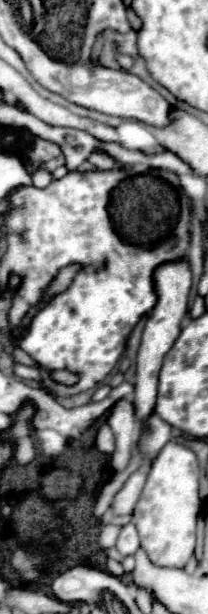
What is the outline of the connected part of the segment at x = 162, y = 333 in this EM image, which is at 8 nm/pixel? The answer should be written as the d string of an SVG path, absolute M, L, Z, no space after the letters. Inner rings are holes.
M176 261L176 263L166 263L160 265L154 273L154 281L156 281L156 293L158 293L158 303L152 309L152 313L148 315L144 333L142 333L142 345L138 351L138 361L136 361L136 391L132 397L134 403L134 411L140 423L146 423L150 419L150 415L154 413L154 405L156 405L156 395L158 395L158 373L162 367L162 359L164 355L172 349L174 341L178 339L180 331L182 331L182 321L186 319L188 313L188 295L190 295L190 285L192 285L192 275L190 275L190 267L186 261Z

